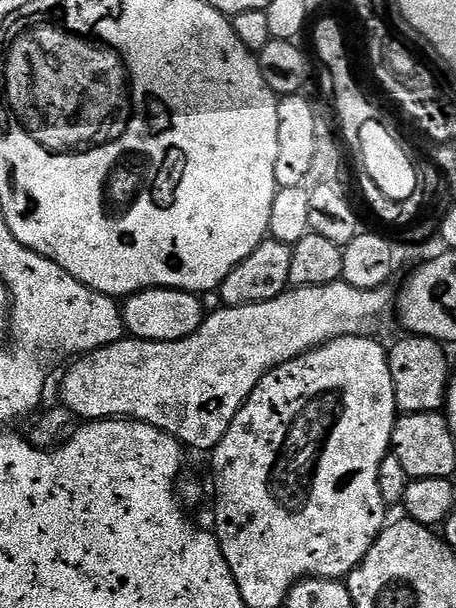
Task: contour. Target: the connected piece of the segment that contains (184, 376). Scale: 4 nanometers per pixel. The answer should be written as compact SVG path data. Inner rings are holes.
M342 281L337 283L330 283L329 285L321 285L320 287L297 287L294 289L288 289L283 292L282 295L277 296L273 301L261 301L257 305L241 305L240 307L225 307L220 306L218 308L219 311L215 311L206 316L204 318L203 323L198 327L197 330L194 331L192 335L189 337L185 337L184 339L178 339L177 341L165 341L164 343L158 343L157 341L145 341L144 339L136 339L134 337L124 337L117 340L113 345L109 345L108 347L102 347L99 351L92 351L82 357L76 358L74 360L75 363L71 368L68 369L67 372L63 375L63 384L59 387L59 399L58 402L62 404L66 410L70 411L72 416L78 417L79 415L83 418L83 421L98 421L101 419L133 419L137 423L148 423L149 425L153 425L157 429L161 429L165 433L169 433L175 439L178 439L180 443L183 444L184 448L191 449L191 447L196 447L199 451L204 451L204 453L210 453L215 450L215 447L221 441L221 437L225 437L225 433L229 429L229 425L233 425L233 417L237 417L237 413L243 408L245 405L245 401L249 397L249 393L253 393L253 389L257 389L257 385L261 381L261 377L265 377L273 368L279 367L282 363L287 363L291 359L295 359L299 355L305 354L307 351L313 350L314 347L321 347L323 344L328 343L331 339L340 339L341 337L345 337L346 335L366 335L368 337L374 336L376 334L375 330L379 327L379 322L382 321L383 318L386 317L387 314L392 314L393 304L396 302L397 295L393 290L390 291L390 286L384 285L378 287L377 289L373 289L372 291L362 291L361 289L357 289L356 287L351 287L347 283Z

